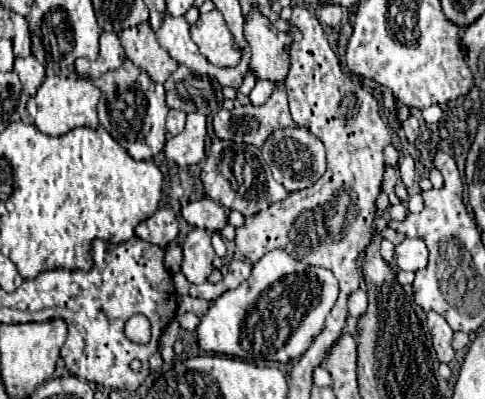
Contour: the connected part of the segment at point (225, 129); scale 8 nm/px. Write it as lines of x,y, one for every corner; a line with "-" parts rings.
284,81
276,83
274,93
260,107
256,107
252,103
248,103
248,105
236,105
232,111
220,109
214,115
214,131
216,131
216,135
220,139
230,139
230,141
236,141
236,143
248,143
248,145
254,145
254,147
262,147
264,141
268,139
268,135
272,131
276,131
280,127
292,127
292,125
294,123
292,123
292,117
290,117
290,111
288,111

